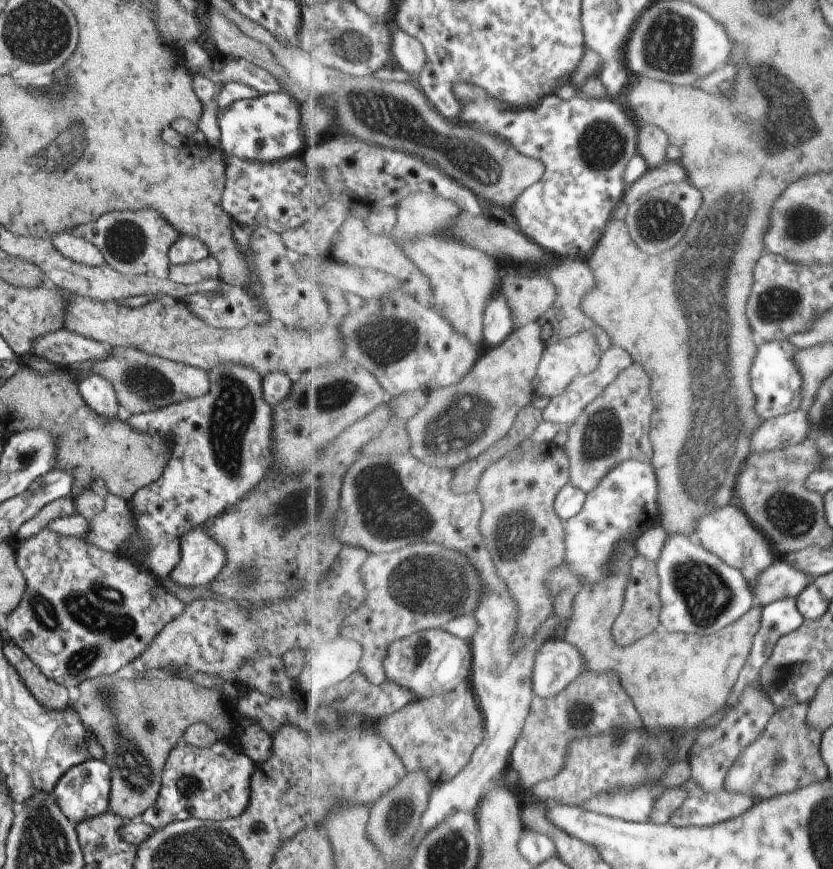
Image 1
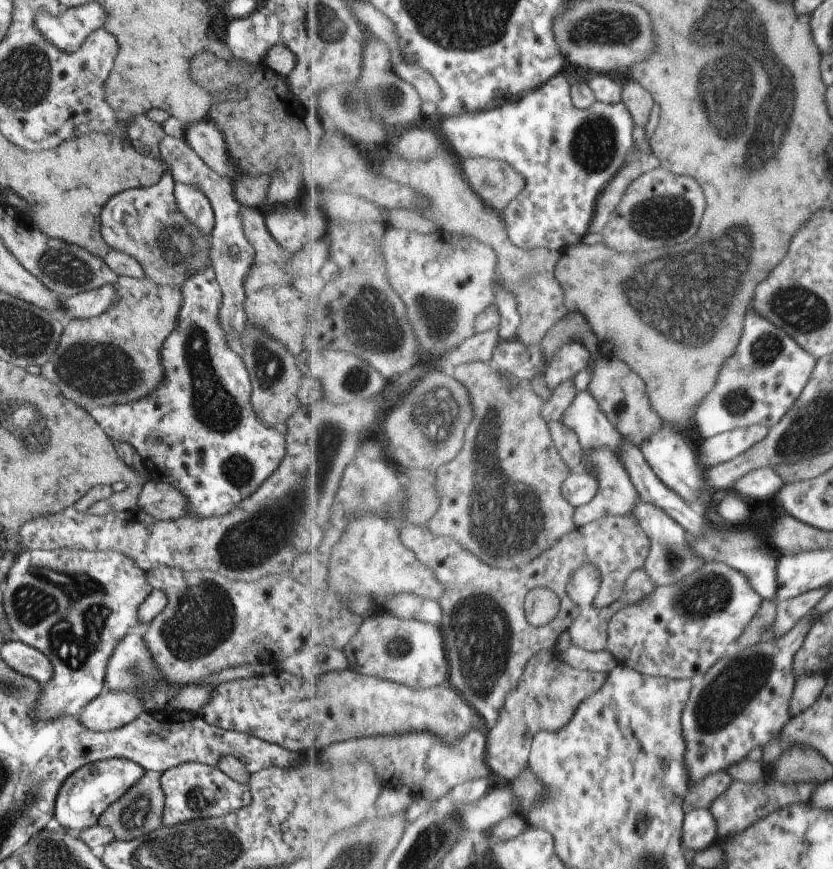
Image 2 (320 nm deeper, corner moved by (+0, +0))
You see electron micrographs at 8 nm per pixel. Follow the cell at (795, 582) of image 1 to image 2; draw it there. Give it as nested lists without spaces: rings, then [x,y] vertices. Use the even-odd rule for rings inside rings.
[[[705,562],[675,584],[656,585],[648,597],[623,607],[613,615],[608,628],[607,649],[616,656],[619,664],[644,675],[692,680],[709,671],[726,654],[729,644],[745,634],[763,601],[764,598],[742,572],[725,563]]]

